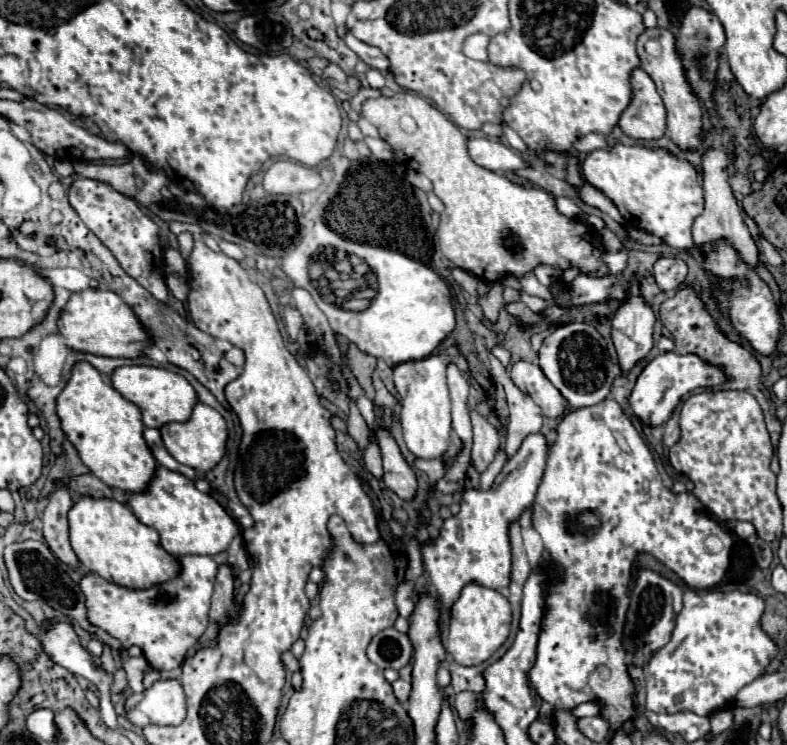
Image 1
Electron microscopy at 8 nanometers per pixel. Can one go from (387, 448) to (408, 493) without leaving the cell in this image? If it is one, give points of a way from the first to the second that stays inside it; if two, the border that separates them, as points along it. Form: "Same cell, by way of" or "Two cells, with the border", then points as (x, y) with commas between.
Same cell, by way of (401, 468)

